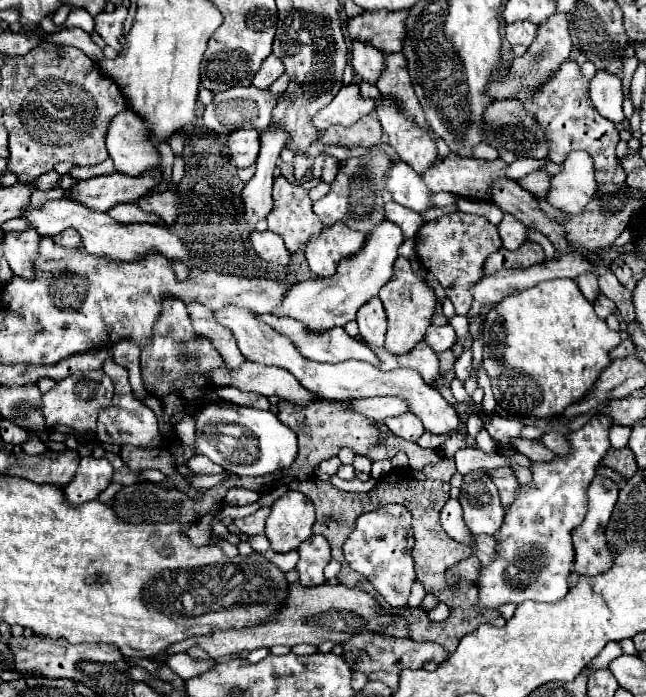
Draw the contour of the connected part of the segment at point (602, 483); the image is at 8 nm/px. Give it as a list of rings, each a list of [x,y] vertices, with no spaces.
[[[594,477],[588,487],[588,511],[584,521],[576,527],[572,541],[574,541],[574,573],[576,575],[600,575],[606,573],[612,567],[612,551],[608,547],[606,539],[606,527],[610,521],[610,515],[614,511],[614,505],[618,501],[618,485],[604,477]]]

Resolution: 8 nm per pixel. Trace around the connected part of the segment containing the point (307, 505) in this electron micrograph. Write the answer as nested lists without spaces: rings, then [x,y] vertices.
[[[286,491],[272,503],[272,513],[266,519],[270,549],[276,553],[298,549],[300,543],[312,535],[314,521],[316,511],[312,501],[300,491]]]

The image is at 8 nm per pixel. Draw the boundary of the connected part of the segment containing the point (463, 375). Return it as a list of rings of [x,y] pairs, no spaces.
[[[465,349],[454,364],[456,378],[465,382],[472,373],[472,351]]]

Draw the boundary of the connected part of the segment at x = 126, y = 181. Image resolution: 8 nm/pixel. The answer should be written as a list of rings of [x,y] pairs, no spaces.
[[[110,173],[110,175],[100,175],[86,181],[78,181],[76,185],[70,187],[68,199],[78,201],[84,207],[90,207],[92,211],[108,211],[118,203],[138,201],[156,183],[158,179],[152,179],[150,173],[144,177]]]

